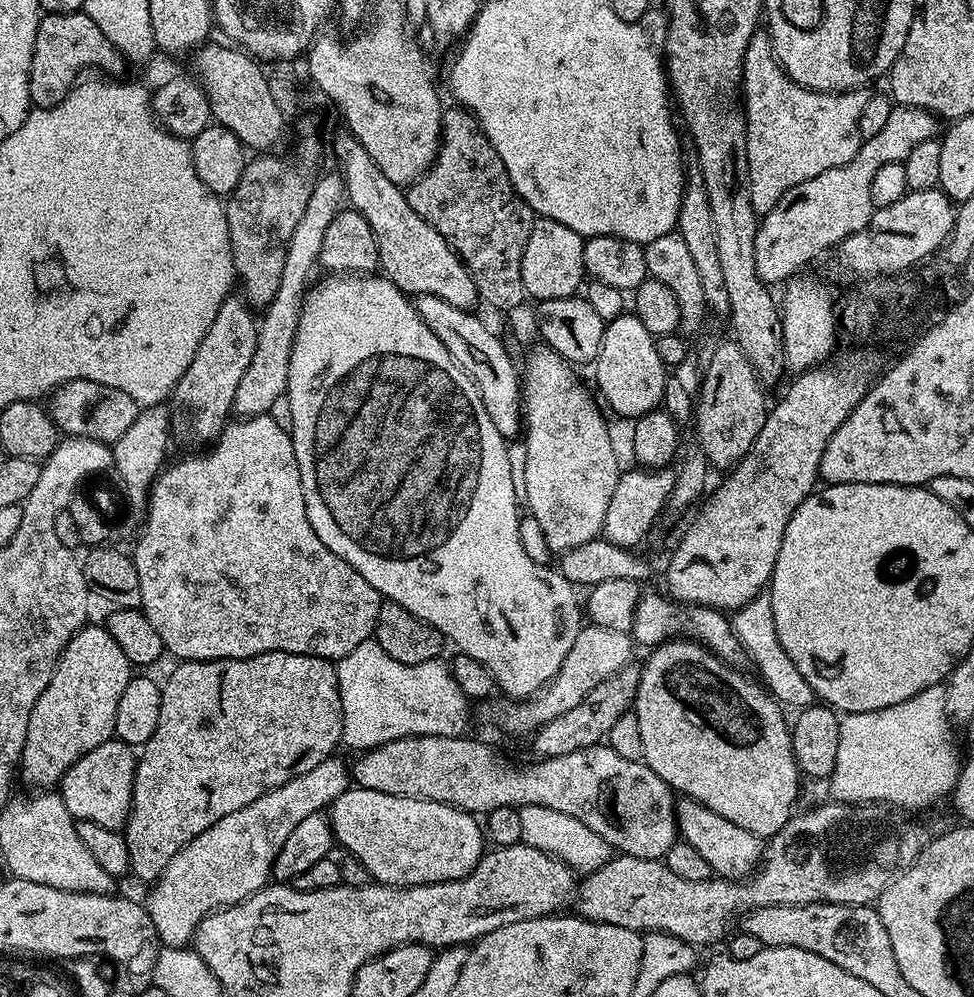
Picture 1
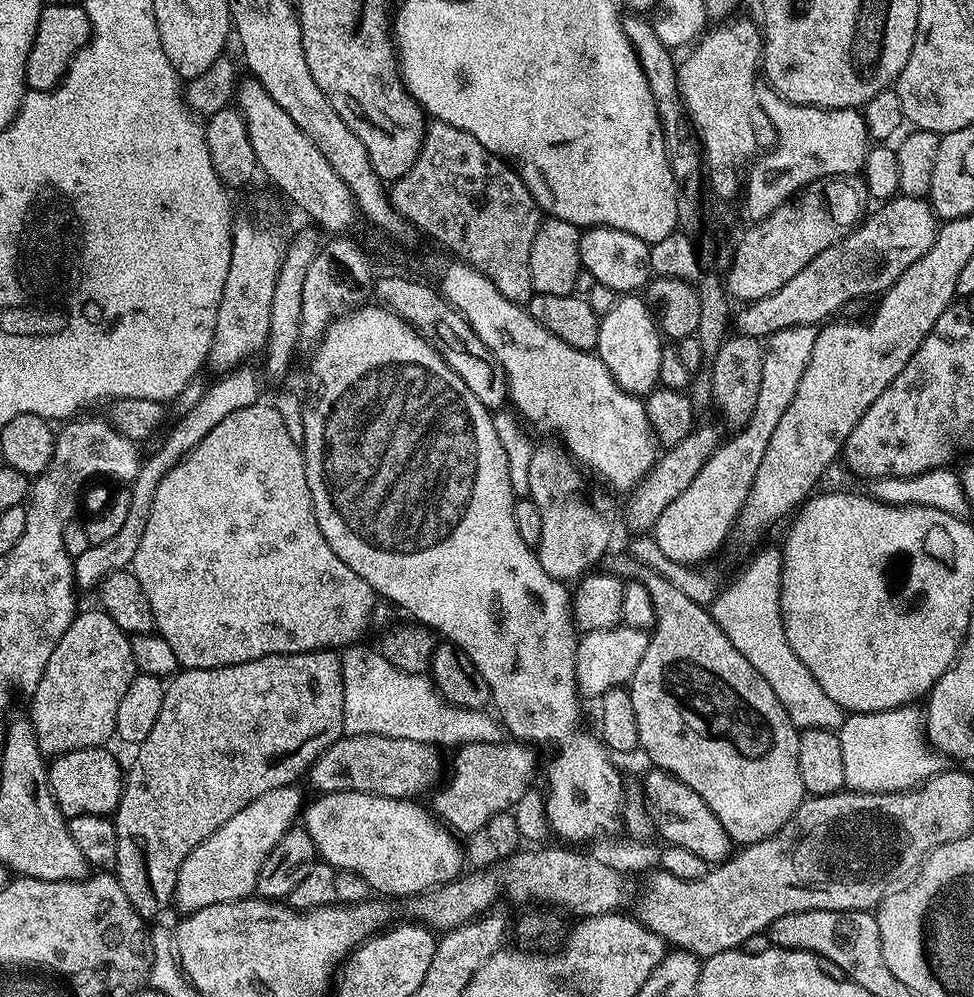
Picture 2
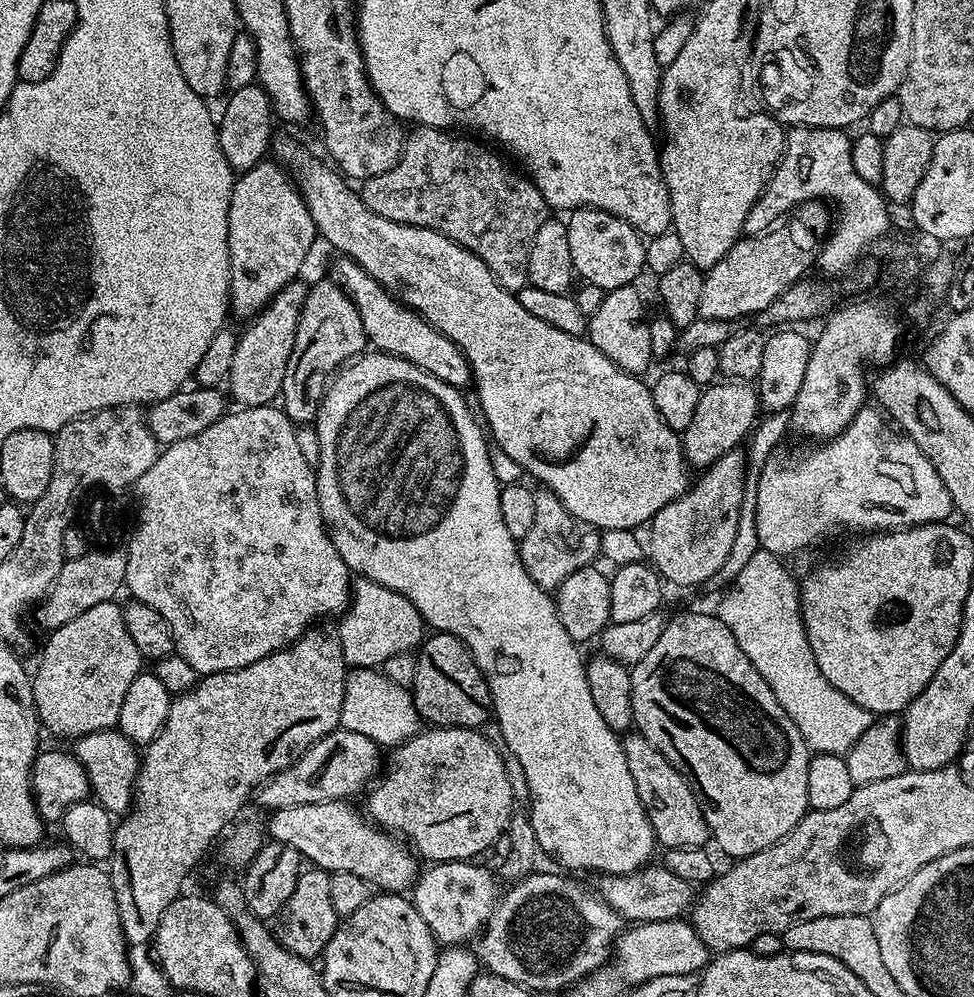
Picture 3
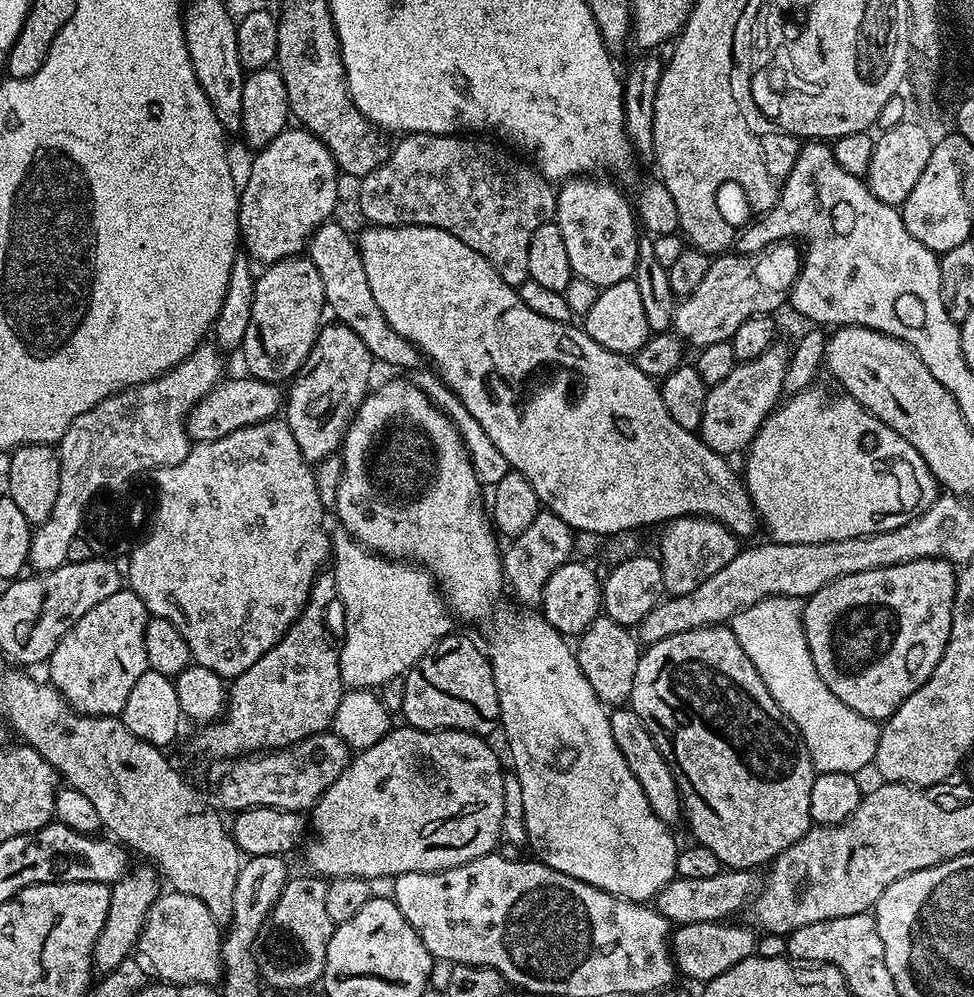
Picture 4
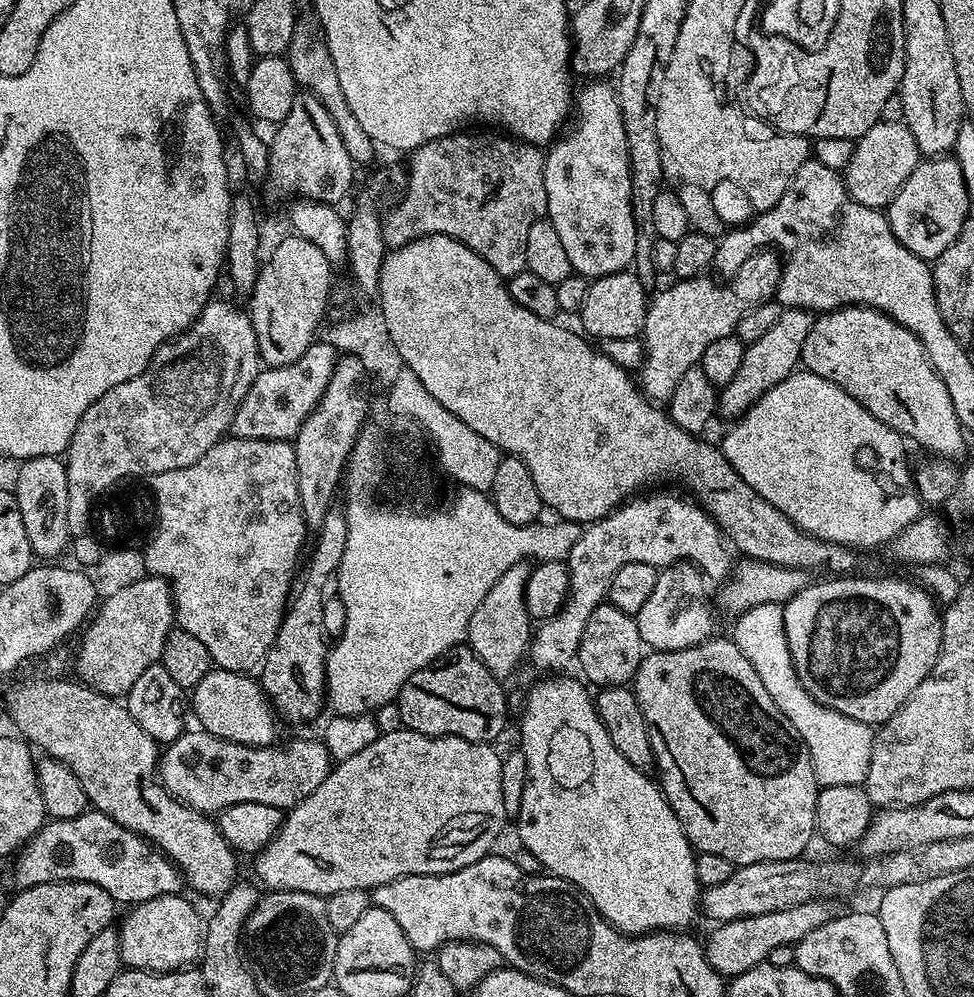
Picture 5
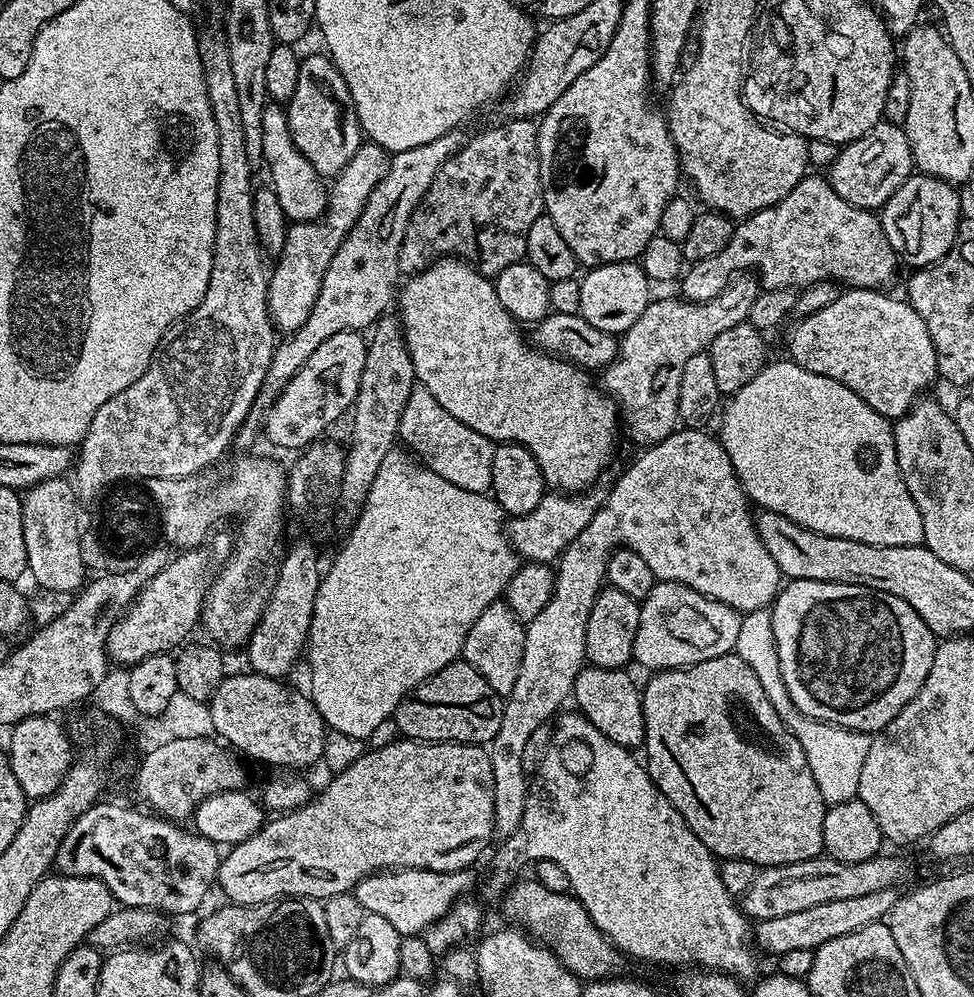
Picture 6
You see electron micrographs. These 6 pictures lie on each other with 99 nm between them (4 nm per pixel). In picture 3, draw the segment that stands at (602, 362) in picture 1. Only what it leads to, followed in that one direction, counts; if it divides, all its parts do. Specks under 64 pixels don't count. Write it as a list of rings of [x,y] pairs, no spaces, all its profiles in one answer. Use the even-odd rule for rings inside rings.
[[[629,286],[605,292],[602,306],[598,306],[598,310],[594,310],[594,314],[588,317],[586,338],[623,372],[644,374],[648,364],[653,363],[650,350],[650,320],[649,317],[644,317],[644,300],[636,290],[635,287]]]

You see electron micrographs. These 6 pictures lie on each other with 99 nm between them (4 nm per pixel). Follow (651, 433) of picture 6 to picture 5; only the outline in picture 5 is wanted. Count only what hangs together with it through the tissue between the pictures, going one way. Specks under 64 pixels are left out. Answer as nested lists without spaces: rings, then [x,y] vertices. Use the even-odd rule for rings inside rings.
[[[761,250],[746,258],[746,262],[742,262],[742,266],[736,271],[736,275],[727,282],[721,282],[719,279],[711,280],[711,275],[705,274],[689,280],[676,280],[669,288],[662,289],[657,296],[653,295],[644,319],[642,333],[644,365],[638,370],[638,383],[644,395],[653,402],[667,402],[674,394],[674,386],[678,386],[678,378],[682,378],[686,370],[699,365],[702,350],[706,350],[710,342],[733,335],[738,322],[751,308],[756,308],[765,300],[775,297],[776,287],[780,284],[781,271],[781,257],[775,251]]]

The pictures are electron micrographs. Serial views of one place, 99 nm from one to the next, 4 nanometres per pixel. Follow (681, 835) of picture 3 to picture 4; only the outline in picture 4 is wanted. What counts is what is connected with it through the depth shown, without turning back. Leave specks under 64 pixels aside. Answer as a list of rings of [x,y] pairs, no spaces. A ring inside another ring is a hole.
[[[630,706],[613,707],[608,717],[610,734],[614,734],[614,743],[617,744],[622,758],[626,758],[626,766],[630,766],[630,774],[638,778],[638,786],[642,786],[642,794],[646,794],[646,802],[650,802],[650,810],[654,810],[654,814],[658,814],[658,818],[662,818],[664,824],[675,825],[675,820],[679,821],[682,816],[680,791],[674,782],[674,774],[666,758],[662,758],[650,730],[646,730],[642,718],[638,718],[638,714]]]

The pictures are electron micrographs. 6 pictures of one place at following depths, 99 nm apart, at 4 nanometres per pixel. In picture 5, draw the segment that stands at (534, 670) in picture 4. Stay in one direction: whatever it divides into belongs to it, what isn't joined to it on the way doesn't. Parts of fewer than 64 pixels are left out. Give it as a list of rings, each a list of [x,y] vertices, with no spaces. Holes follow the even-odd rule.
[[[544,678],[541,684],[536,684],[528,692],[524,700],[524,713],[520,716],[520,744],[519,751],[526,758],[526,790],[522,790],[522,806],[518,823],[520,823],[519,843],[534,854],[543,867],[551,875],[560,876],[566,882],[575,884],[580,891],[585,892],[590,902],[600,912],[600,916],[608,921],[613,928],[626,936],[642,936],[650,932],[661,930],[688,930],[698,916],[698,905],[702,895],[702,889],[696,877],[696,852],[692,844],[686,838],[682,830],[682,822],[674,814],[674,810],[668,805],[668,799],[660,791],[659,783],[648,777],[647,771],[635,768],[629,760],[610,742],[610,734],[606,734],[606,726],[596,713],[596,701],[593,693],[579,679],[560,680],[564,678]]]

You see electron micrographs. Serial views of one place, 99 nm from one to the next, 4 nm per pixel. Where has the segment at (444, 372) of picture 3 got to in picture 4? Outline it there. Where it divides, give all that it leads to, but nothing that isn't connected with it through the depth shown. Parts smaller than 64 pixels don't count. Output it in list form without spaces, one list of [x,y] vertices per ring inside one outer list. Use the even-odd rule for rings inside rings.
[[[329,222],[322,225],[315,234],[309,238],[306,249],[307,259],[318,266],[318,275],[322,278],[322,290],[324,291],[324,303],[327,311],[332,312],[339,323],[344,324],[362,342],[366,342],[366,350],[370,350],[373,361],[389,364],[392,368],[421,367],[422,357],[420,349],[402,338],[386,322],[386,314],[378,310],[378,302],[374,302],[374,294],[370,294],[370,286],[366,282],[366,270],[362,270],[362,258],[357,241],[348,237],[348,232],[337,222]]]

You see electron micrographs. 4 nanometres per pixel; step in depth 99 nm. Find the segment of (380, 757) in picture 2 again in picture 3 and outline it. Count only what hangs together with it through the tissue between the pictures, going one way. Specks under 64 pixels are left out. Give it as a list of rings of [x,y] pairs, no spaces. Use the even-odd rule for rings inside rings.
[[[342,727],[335,728],[314,742],[314,746],[306,749],[286,770],[274,774],[265,784],[260,785],[254,793],[255,803],[260,803],[267,810],[275,810],[310,806],[314,802],[347,801],[352,798],[348,796],[355,792],[363,793],[381,775],[380,752],[381,745],[366,738],[366,734],[354,734],[354,730]]]

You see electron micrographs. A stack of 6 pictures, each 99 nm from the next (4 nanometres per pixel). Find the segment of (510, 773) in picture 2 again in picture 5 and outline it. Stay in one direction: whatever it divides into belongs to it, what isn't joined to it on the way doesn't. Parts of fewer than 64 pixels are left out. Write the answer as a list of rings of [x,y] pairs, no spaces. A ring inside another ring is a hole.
[[[399,728],[393,732],[381,732],[377,735],[374,742],[370,742],[370,746],[366,746],[366,750],[358,750],[358,754],[354,754],[351,758],[339,761],[333,767],[332,772],[326,778],[326,782],[322,782],[322,786],[318,786],[318,790],[314,790],[314,794],[307,796],[300,804],[296,804],[291,810],[283,817],[280,831],[277,832],[276,838],[271,840],[262,851],[255,853],[254,860],[256,860],[256,876],[255,879],[261,885],[265,884],[265,889],[273,892],[305,892],[306,894],[314,894],[315,896],[329,897],[338,894],[338,890],[358,890],[359,888],[374,889],[383,884],[388,884],[392,880],[397,880],[403,876],[441,876],[444,872],[453,872],[459,868],[470,866],[474,862],[478,862],[483,856],[489,855],[493,851],[492,843],[500,836],[500,831],[504,828],[504,823],[509,819],[506,814],[506,806],[502,802],[502,756],[501,753],[496,753],[491,743],[479,744],[478,742],[470,742],[463,740],[457,736],[427,736],[426,734],[418,734],[412,732],[408,728]]]

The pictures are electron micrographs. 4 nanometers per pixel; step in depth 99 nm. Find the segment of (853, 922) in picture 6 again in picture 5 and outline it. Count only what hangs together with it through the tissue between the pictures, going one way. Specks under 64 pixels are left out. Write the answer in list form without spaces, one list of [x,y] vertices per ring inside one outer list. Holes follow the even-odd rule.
[[[813,898],[805,904],[799,904],[786,910],[717,923],[713,927],[716,929],[708,936],[708,944],[706,940],[706,955],[710,966],[719,976],[731,978],[765,963],[770,950],[787,944],[794,946],[799,940],[806,938],[810,930],[818,930],[818,926],[832,919],[833,910],[828,909],[824,904],[827,903],[823,899]]]

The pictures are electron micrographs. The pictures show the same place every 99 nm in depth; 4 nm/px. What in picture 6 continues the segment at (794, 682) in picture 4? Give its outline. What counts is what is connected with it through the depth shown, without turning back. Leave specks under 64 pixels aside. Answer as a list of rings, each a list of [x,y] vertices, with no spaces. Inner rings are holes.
[[[755,612],[743,613],[738,630],[738,642],[734,649],[735,655],[740,656],[742,662],[746,662],[746,666],[750,666],[750,670],[754,670],[758,682],[762,682],[762,690],[766,690],[766,698],[770,698],[770,706],[774,706],[774,710],[778,710],[778,718],[782,718],[782,722],[791,730],[794,738],[798,738],[798,742],[802,742],[802,750],[806,750],[806,762],[810,762],[810,774],[814,774],[814,782],[818,782],[818,790],[822,790],[825,805],[831,806],[857,799],[858,778],[862,774],[862,762],[866,762],[866,750],[870,750],[872,736],[862,732],[851,732],[849,728],[843,728],[837,724],[827,724],[821,720],[815,720],[802,714],[802,710],[798,710],[798,706],[794,706],[794,698],[790,698],[790,694],[786,690],[786,682],[782,682],[782,670],[778,666],[778,650],[774,638],[771,634],[756,636],[756,619],[758,616]]]

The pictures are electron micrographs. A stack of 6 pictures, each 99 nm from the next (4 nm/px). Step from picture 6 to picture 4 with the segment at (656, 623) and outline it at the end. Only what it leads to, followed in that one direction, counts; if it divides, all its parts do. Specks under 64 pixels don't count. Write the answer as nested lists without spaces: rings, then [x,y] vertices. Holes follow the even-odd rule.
[[[679,516],[676,520],[669,520],[661,532],[664,533],[660,536],[658,559],[662,566],[664,591],[669,597],[698,590],[706,578],[718,574],[718,570],[733,560],[738,551],[738,537],[709,516]]]

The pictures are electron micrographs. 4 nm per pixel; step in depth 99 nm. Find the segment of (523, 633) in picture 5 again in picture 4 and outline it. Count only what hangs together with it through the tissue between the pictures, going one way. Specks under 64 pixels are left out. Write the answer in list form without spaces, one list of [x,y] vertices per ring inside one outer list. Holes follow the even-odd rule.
[[[541,510],[538,518],[534,518],[534,523],[526,529],[526,534],[518,534],[509,544],[512,545],[509,548],[505,547],[502,552],[507,587],[511,595],[512,592],[516,595],[516,600],[520,603],[517,605],[539,605],[550,574],[554,574],[558,566],[573,559],[576,547],[574,529],[562,522],[562,518],[558,518],[553,512]]]

